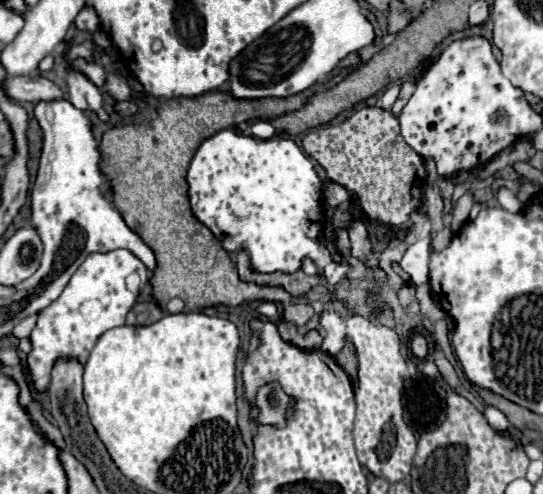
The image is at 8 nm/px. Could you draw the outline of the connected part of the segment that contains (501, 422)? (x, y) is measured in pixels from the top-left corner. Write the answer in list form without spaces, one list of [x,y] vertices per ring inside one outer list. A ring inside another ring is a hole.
[[[486,405],[484,415],[486,415],[488,423],[490,423],[496,431],[506,431],[506,429],[508,429],[508,419],[504,417],[504,413],[502,413],[502,411],[498,411],[498,409],[494,409],[494,407]]]

